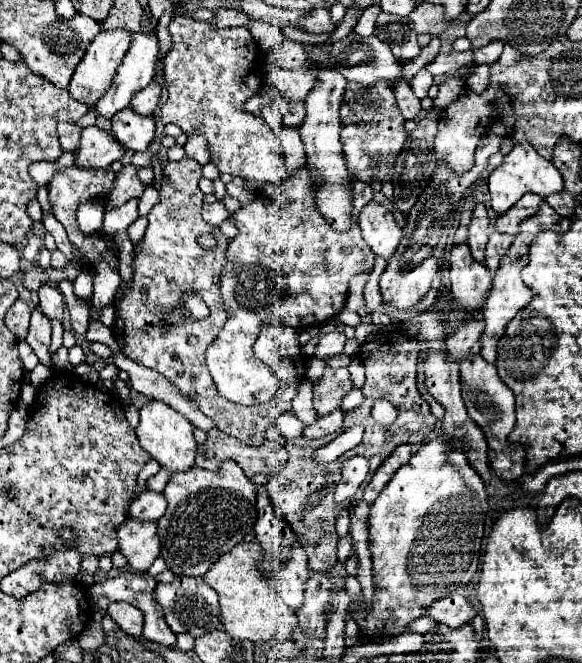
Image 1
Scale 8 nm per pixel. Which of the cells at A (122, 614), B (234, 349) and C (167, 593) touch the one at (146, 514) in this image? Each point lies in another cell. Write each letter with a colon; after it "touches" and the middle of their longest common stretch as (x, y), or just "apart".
A: apart
B: apart
C: apart

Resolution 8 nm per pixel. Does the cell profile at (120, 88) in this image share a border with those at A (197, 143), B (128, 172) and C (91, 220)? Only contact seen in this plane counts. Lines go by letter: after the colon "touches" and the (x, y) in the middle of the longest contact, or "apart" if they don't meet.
A: apart
B: apart
C: apart

